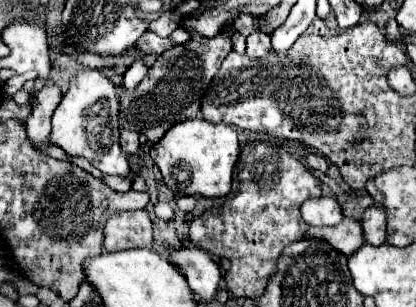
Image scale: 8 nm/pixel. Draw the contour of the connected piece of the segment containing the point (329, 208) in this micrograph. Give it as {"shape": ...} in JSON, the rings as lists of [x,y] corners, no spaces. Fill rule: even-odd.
{"shape":[[[331,196],[307,200],[301,206],[301,216],[309,226],[335,226],[343,220],[341,204]]]}

